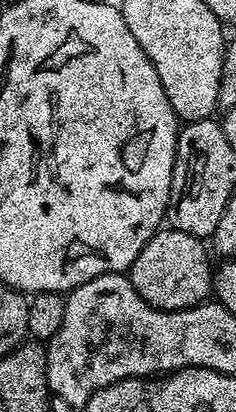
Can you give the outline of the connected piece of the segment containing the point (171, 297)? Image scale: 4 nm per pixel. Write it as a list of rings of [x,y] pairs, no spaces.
[[[160,229],[147,242],[145,249],[137,253],[137,261],[133,261],[129,268],[129,278],[133,289],[137,289],[140,297],[151,307],[162,311],[198,307],[200,303],[208,302],[213,291],[213,263],[211,267],[210,258],[208,244],[196,235]]]

